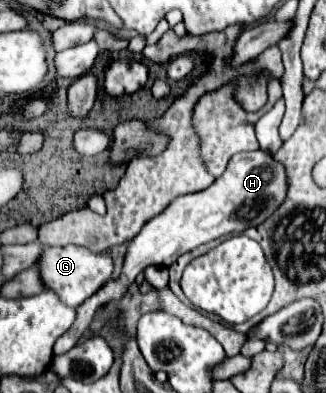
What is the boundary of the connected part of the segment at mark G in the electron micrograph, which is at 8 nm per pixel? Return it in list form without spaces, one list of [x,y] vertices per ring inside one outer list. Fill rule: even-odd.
[[[49,246],[45,248],[39,268],[43,272],[43,282],[53,290],[67,306],[79,306],[89,296],[93,296],[113,274],[113,258],[105,252],[91,252],[83,246]]]

